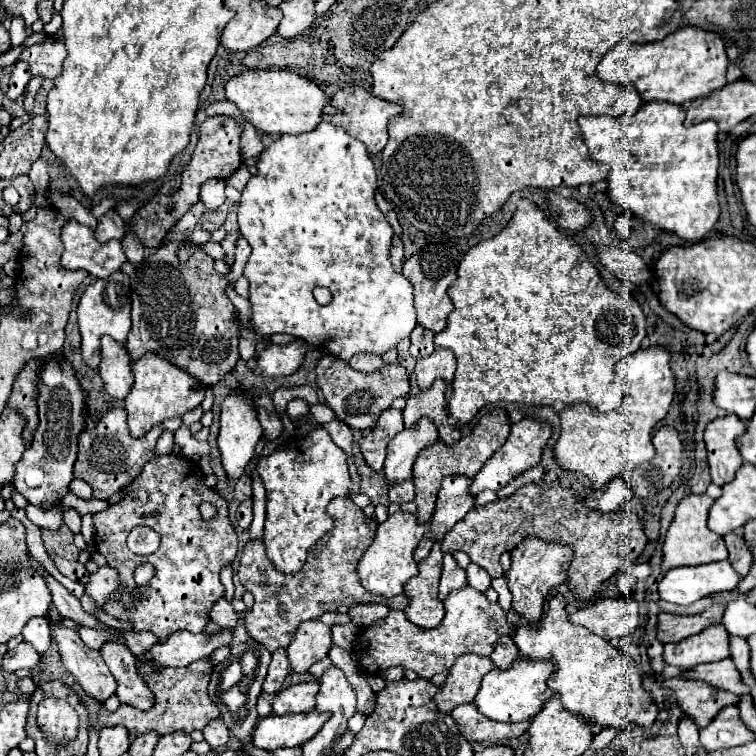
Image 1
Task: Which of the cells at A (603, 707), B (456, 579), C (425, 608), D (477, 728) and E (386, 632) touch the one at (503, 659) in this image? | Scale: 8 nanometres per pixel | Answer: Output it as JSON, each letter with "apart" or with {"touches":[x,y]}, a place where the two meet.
{"A":{"touches":[514,643]},"B":"apart","C":"apart","D":"apart","E":{"touches":[498,641]}}

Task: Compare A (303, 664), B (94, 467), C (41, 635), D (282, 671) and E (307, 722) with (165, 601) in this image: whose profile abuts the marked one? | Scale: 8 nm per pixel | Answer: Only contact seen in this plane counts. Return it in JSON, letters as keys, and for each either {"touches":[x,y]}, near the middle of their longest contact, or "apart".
{"A":"apart","B":{"touches":[137,474]},"C":"apart","D":"apart","E":"apart"}

